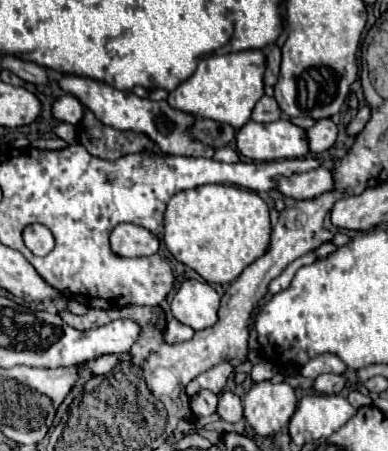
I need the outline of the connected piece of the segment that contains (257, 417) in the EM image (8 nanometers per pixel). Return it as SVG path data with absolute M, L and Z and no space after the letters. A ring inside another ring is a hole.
M261 381L243 397L245 421L257 435L273 435L285 427L295 411L297 397L291 385Z

